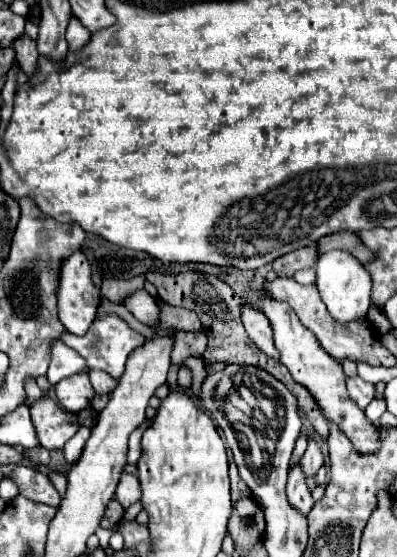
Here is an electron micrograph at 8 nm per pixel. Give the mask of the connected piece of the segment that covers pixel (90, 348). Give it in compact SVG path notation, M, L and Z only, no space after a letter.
M109 314L109 316L97 318L91 324L91 328L89 328L89 332L85 336L73 336L71 332L63 332L61 340L69 348L77 350L85 358L85 362L89 364L91 370L103 370L103 372L107 372L113 378L119 378L123 374L123 370L125 370L125 360L127 360L129 352L135 350L137 346L141 346L145 342L145 336L141 336L139 332L135 332L133 328L129 328L127 322L121 320L119 316Z

